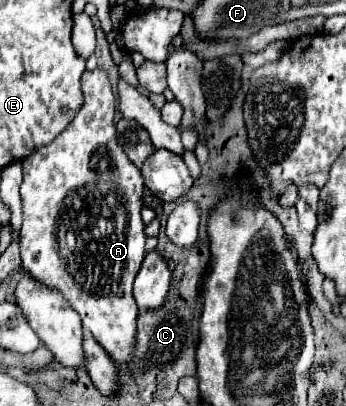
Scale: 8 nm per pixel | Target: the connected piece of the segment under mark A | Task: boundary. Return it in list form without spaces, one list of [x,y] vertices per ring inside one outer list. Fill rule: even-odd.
[[[94,68],[94,70],[84,70],[82,74],[82,92],[84,92],[84,106],[80,110],[80,114],[74,118],[74,122],[60,132],[50,144],[38,148],[32,156],[28,156],[28,160],[22,162],[24,166],[24,182],[20,188],[22,194],[22,216],[24,216],[24,224],[22,224],[22,232],[20,232],[20,256],[22,256],[22,268],[32,274],[36,280],[40,280],[42,284],[46,284],[48,288],[56,288],[66,300],[68,304],[78,312],[82,326],[88,328],[92,332],[92,336],[96,338],[96,342],[108,352],[108,356],[120,364],[120,366],[128,366],[132,360],[132,348],[136,344],[136,318],[138,318],[138,308],[136,308],[136,300],[132,296],[132,282],[142,266],[144,260],[144,242],[146,242],[146,234],[144,234],[144,222],[140,218],[140,210],[142,210],[142,194],[144,194],[144,178],[140,176],[140,168],[136,168],[132,162],[128,162],[128,156],[124,156],[124,150],[120,148],[118,140],[116,140],[116,124],[114,124],[114,116],[116,116],[116,94],[112,92],[112,84],[108,80],[108,74],[102,68]]]

